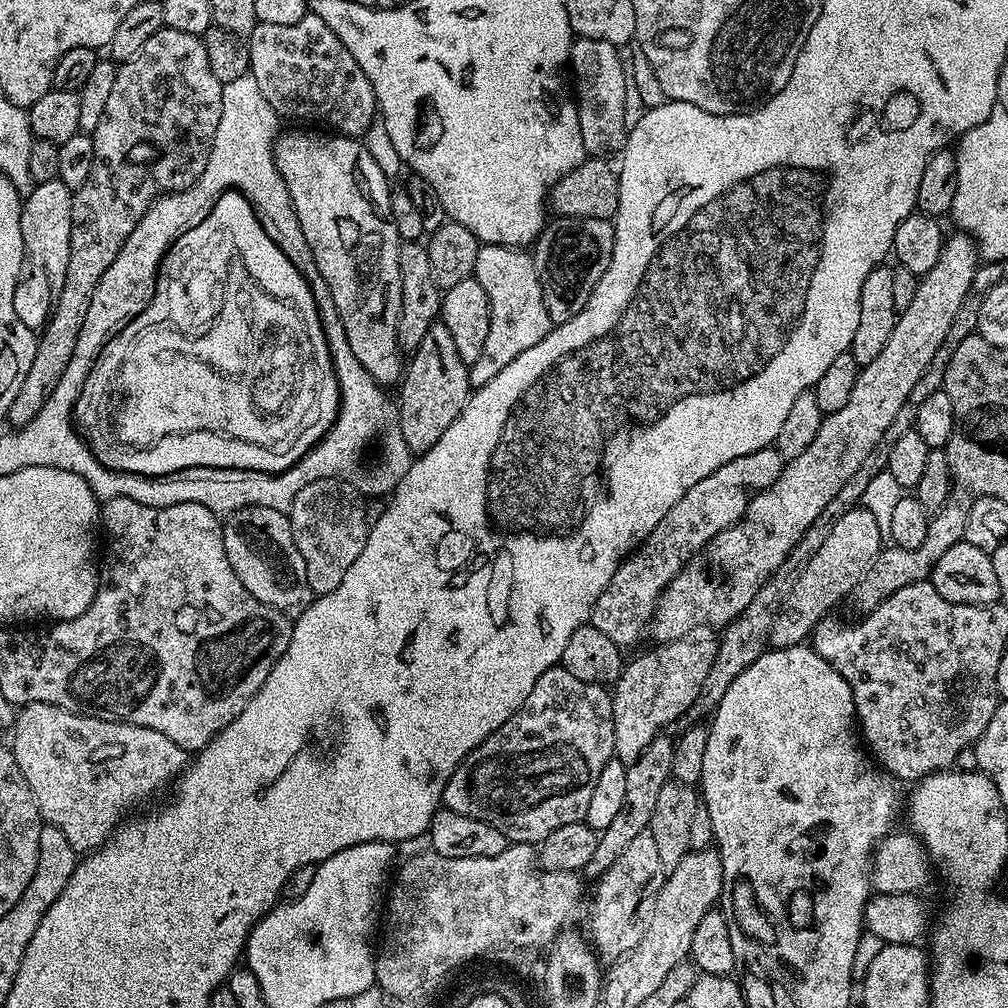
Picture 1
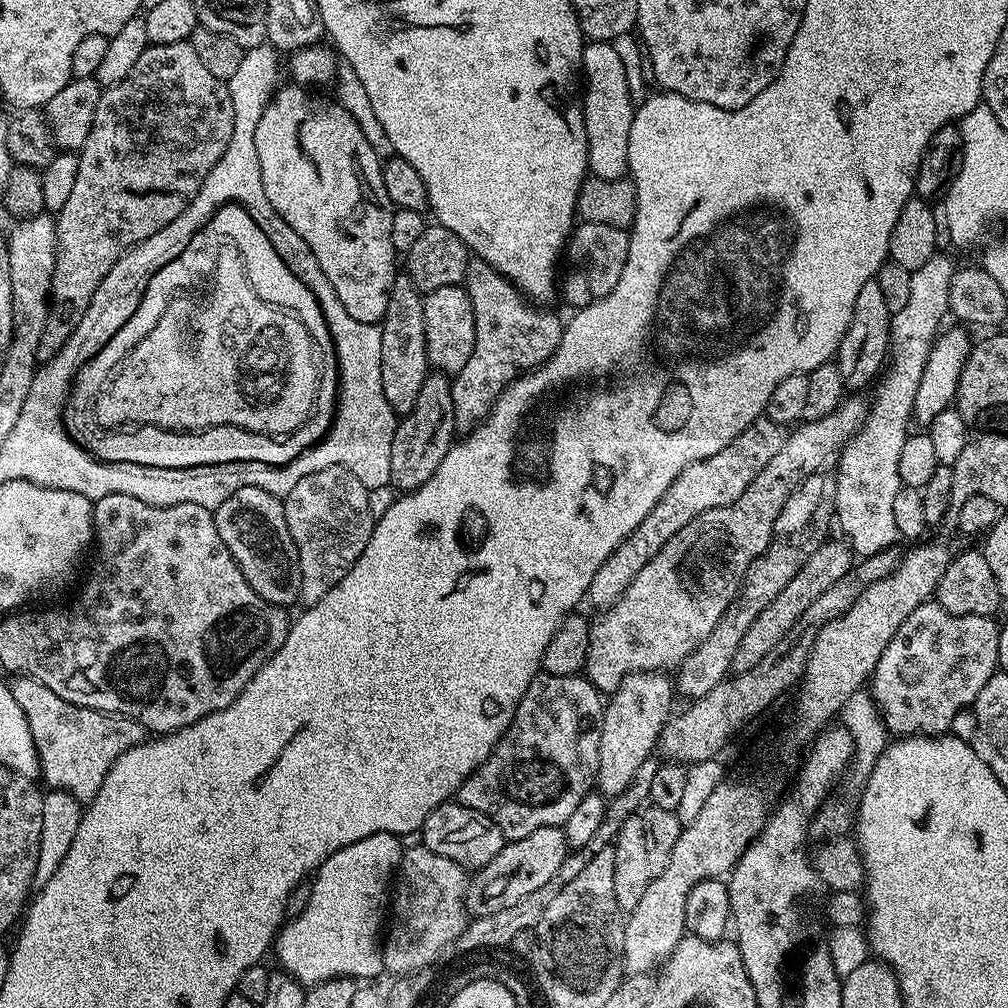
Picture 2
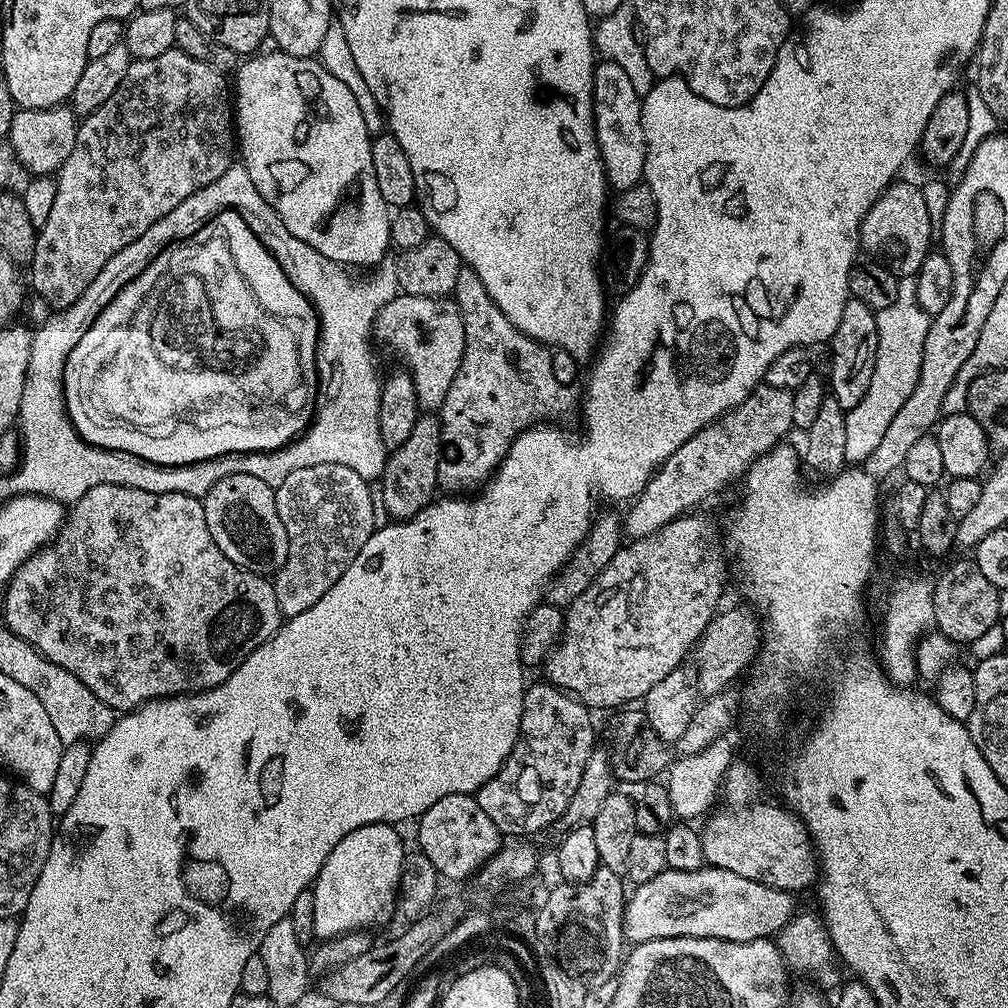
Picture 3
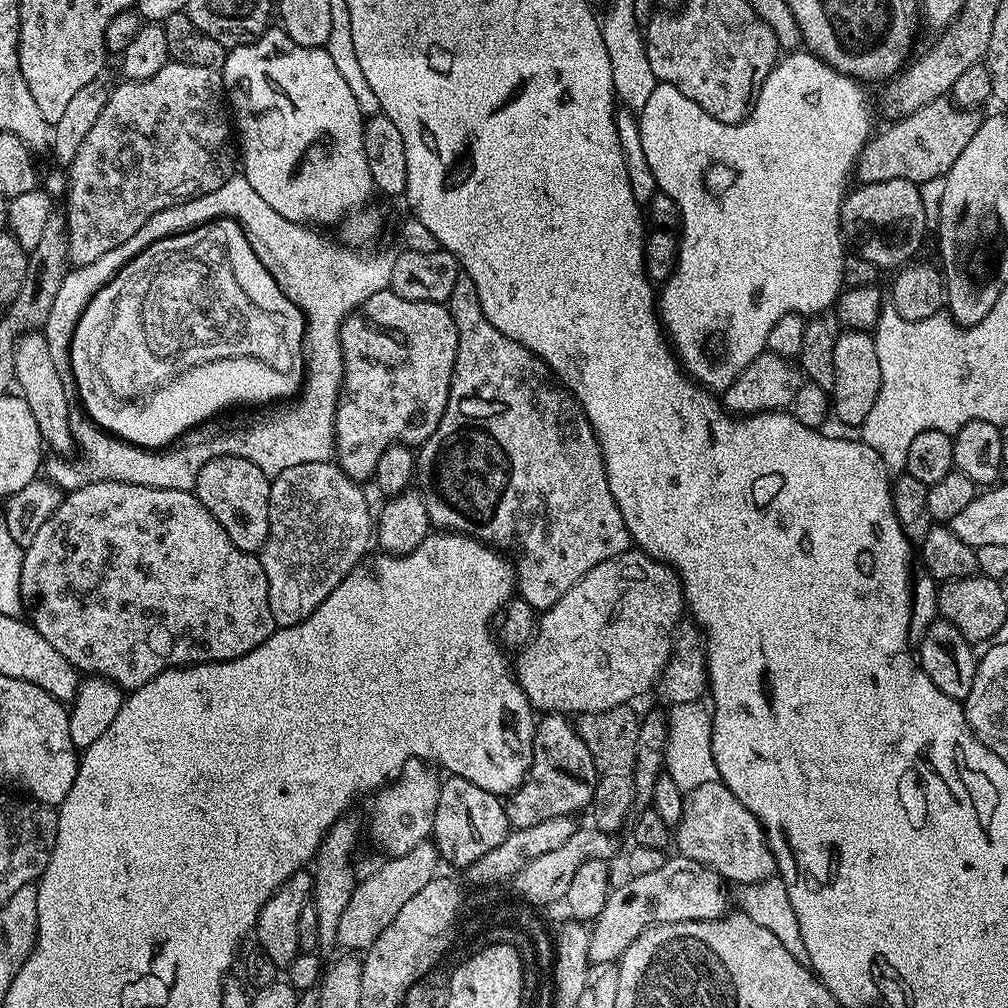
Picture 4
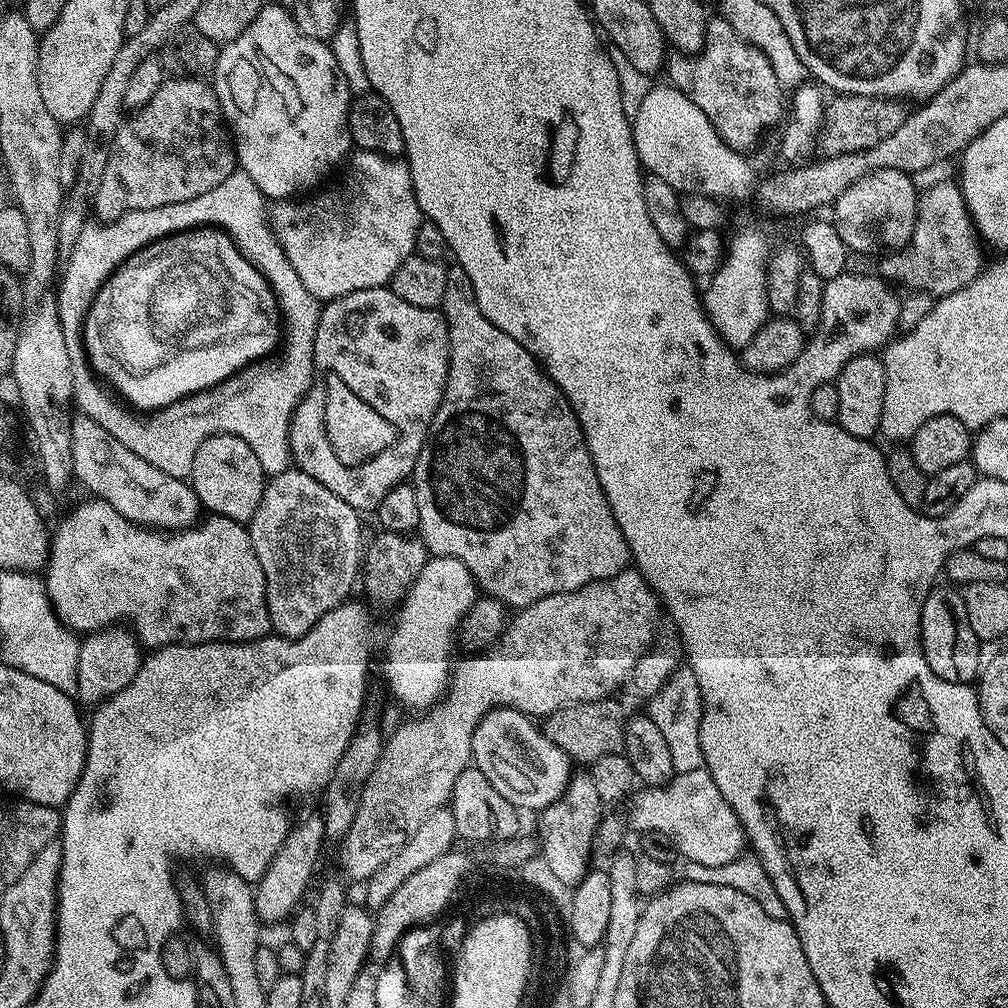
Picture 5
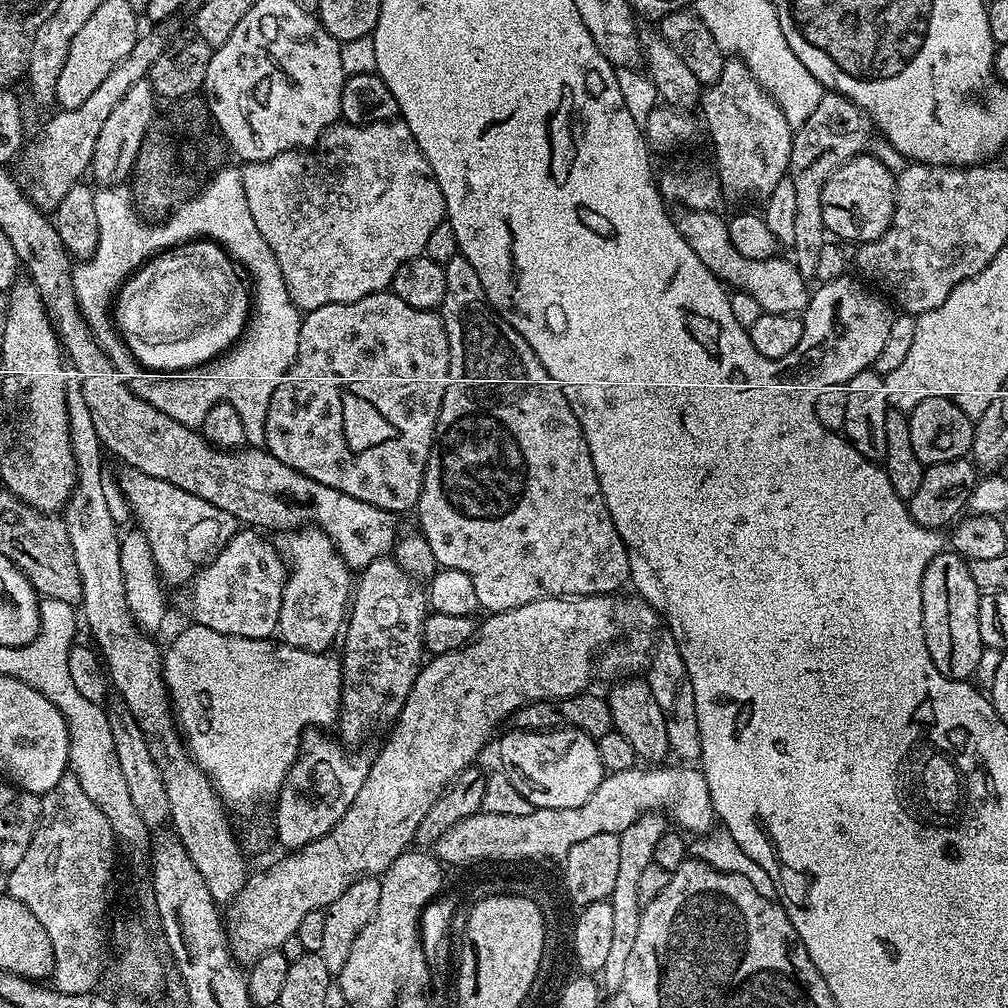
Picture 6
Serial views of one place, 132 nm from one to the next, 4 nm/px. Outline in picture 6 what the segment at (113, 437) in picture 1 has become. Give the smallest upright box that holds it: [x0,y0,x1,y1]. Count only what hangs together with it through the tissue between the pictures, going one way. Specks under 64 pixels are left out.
[114,238,250,374]

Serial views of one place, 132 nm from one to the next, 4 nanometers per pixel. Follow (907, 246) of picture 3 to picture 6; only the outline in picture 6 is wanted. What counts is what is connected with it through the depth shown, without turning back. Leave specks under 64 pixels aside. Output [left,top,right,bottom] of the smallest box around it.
[822,154,896,246]

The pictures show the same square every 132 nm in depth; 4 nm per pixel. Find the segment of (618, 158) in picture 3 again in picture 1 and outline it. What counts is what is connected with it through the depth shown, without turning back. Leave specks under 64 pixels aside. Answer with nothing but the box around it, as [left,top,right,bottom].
[570,36,626,158]

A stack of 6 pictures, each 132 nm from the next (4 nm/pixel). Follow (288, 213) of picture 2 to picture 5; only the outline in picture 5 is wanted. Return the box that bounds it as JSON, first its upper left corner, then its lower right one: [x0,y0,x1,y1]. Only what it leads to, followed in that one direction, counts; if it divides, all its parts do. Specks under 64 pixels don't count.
[214,3,354,201]

